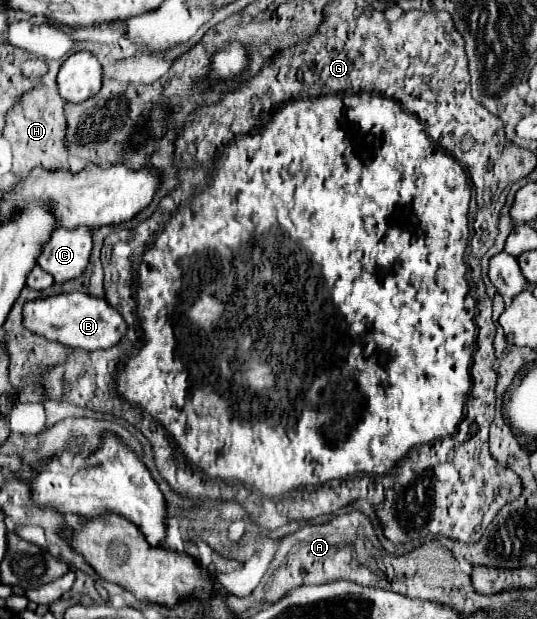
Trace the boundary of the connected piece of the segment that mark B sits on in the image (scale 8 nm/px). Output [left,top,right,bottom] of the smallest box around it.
[23,291,127,351]

